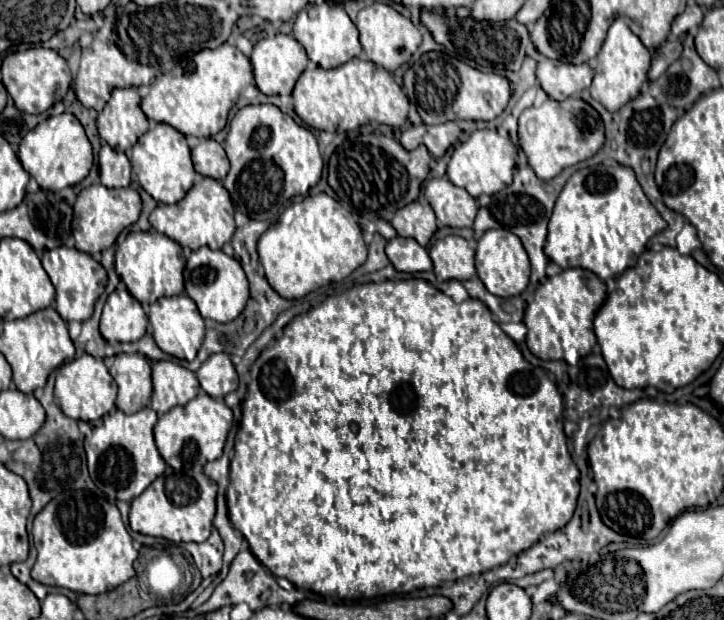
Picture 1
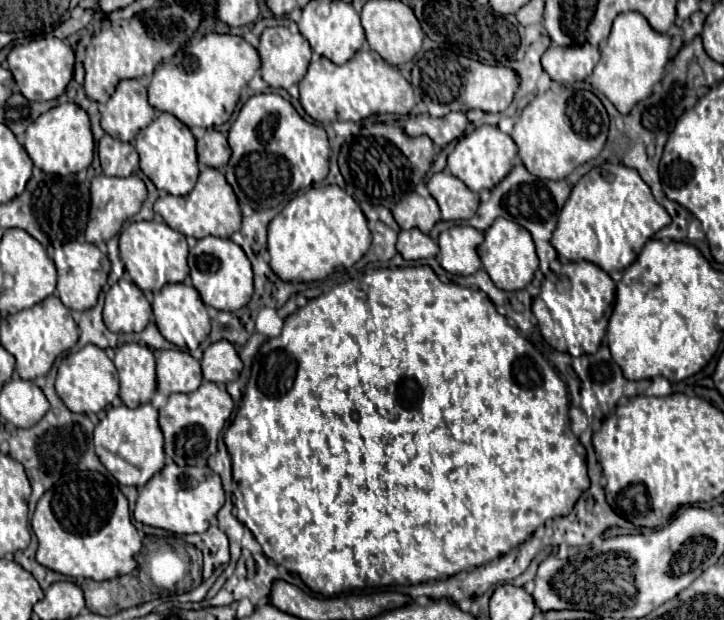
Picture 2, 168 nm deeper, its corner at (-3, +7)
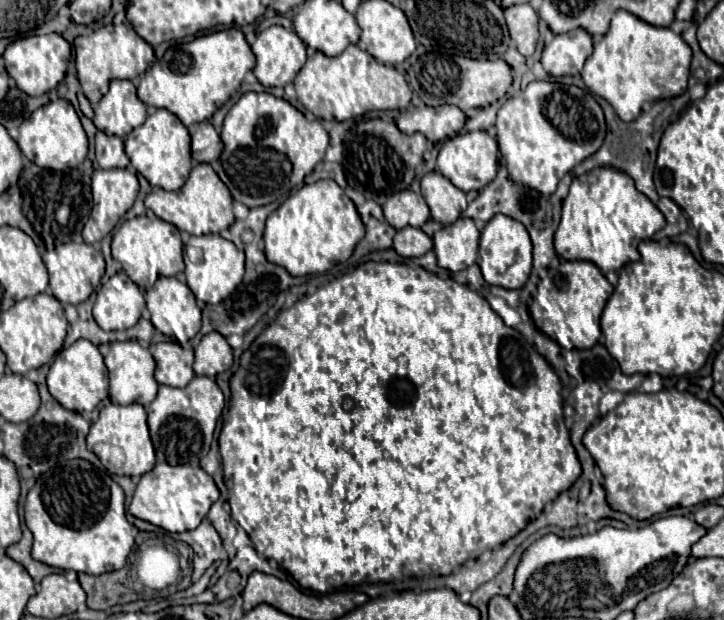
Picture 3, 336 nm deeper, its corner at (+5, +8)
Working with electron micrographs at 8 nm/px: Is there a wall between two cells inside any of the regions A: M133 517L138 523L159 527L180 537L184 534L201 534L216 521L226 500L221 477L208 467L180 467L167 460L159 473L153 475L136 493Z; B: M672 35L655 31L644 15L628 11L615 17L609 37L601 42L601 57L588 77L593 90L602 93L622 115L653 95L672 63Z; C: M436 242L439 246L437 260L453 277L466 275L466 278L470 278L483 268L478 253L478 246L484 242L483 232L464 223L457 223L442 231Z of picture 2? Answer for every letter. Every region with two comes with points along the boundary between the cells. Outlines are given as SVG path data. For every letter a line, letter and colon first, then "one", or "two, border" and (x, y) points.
A: one
B: one
C: one

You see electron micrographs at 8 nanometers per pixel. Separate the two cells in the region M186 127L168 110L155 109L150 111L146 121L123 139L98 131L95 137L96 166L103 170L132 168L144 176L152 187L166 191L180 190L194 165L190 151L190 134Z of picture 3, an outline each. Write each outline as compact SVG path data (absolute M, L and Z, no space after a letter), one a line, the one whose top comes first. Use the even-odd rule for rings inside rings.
M168 110L150 111L146 121L123 138L130 168L144 176L152 187L166 191L180 190L194 165L190 151L190 134L186 127Z
M98 131L95 141L97 168L103 170L130 168L130 160L126 154L123 139Z

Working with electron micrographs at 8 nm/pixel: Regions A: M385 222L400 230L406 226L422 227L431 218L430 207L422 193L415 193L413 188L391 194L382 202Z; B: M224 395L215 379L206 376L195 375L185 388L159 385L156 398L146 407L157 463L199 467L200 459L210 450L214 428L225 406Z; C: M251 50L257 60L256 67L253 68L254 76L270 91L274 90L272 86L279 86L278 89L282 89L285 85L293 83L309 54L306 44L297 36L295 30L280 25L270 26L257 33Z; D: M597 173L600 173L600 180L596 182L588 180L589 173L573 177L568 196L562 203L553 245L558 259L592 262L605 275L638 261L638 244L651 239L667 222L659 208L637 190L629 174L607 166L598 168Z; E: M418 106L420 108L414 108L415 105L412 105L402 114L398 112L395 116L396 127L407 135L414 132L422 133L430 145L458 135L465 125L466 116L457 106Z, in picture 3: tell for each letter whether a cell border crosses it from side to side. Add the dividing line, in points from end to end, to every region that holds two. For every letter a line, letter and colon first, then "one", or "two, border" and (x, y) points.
A: one
B: one
C: one
D: one
E: one

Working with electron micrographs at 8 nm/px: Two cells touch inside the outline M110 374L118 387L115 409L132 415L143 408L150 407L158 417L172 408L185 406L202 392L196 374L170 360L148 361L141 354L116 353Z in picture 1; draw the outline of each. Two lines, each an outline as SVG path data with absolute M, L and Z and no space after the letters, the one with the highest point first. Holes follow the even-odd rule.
M116 353L110 374L118 387L115 409L132 415L150 405L152 365L141 354Z
M170 360L151 362L151 365L153 393L149 407L158 414L158 417L170 412L172 408L189 404L191 400L194 400L202 392L196 374L191 370L175 362L170 362Z

